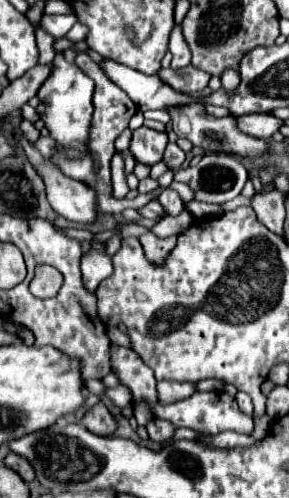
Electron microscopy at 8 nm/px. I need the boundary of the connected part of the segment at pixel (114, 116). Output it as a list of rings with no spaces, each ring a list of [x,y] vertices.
[[[79,52],[75,56],[75,64],[95,82],[95,94],[93,94],[93,104],[95,104],[95,114],[93,114],[93,126],[89,132],[89,156],[81,158],[81,160],[65,160],[63,156],[59,158],[59,170],[75,180],[81,180],[85,184],[89,184],[91,188],[97,190],[97,200],[99,200],[99,212],[103,214],[115,214],[115,212],[123,212],[127,208],[139,209],[145,206],[149,200],[155,200],[155,196],[151,194],[139,194],[136,198],[117,199],[111,196],[111,174],[109,174],[109,162],[111,156],[115,154],[115,138],[127,128],[129,118],[137,112],[137,106],[131,102],[131,98],[119,90],[119,86],[115,86],[107,74],[103,74],[103,68],[99,64],[95,64],[87,52]]]

